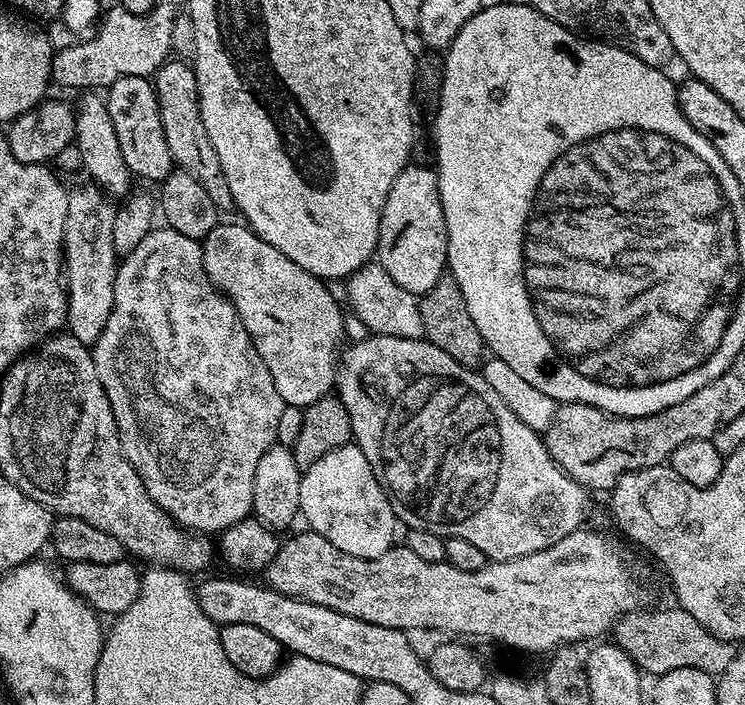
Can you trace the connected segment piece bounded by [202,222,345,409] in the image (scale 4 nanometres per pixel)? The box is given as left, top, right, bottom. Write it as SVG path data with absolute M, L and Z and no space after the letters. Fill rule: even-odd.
M243 222L216 224L202 247L210 282L236 308L285 405L305 409L319 400L320 379L331 374L332 355L344 336L345 309L332 297L331 287L262 242Z

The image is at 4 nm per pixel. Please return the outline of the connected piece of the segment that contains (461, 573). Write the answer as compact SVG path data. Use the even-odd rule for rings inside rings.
M311 530L303 531L298 533L297 536L290 537L289 540L285 539L280 545L278 554L268 563L266 569L266 583L268 587L278 590L287 596L298 596L306 602L314 602L318 606L326 606L330 610L338 610L350 618L358 618L362 622L370 622L374 626L403 628L405 630L429 628L432 632L448 632L444 634L459 634L461 637L485 636L488 640L497 640L498 643L505 644L508 648L517 648L520 652L545 652L545 654L548 654L562 644L575 645L577 642L580 642L576 640L593 639L592 641L595 641L597 638L600 638L595 638L595 636L600 636L603 632L606 632L606 634L611 633L622 616L630 611L639 609L644 604L642 603L643 600L648 596L647 590L640 585L639 578L632 573L632 568L628 565L628 560L624 557L623 550L614 541L607 540L606 537L599 536L596 532L577 530L566 534L566 538L562 538L562 542L558 542L546 550L538 550L534 554L526 554L522 558L514 558L513 560L487 562L478 570L458 570L447 562L426 562L425 559L418 558L418 554L414 554L414 550L410 550L407 546L394 546L390 550L386 550L386 554L378 554L378 558L370 558L369 560L366 558L354 558L354 554L346 554L342 550L338 550L338 546L334 546L334 542L326 542L326 538L322 538L322 534Z

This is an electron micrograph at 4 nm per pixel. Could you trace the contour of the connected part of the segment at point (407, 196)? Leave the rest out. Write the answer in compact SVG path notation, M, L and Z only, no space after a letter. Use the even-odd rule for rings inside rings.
M416 162L409 163L394 178L390 186L390 194L386 198L386 206L380 215L378 226L378 242L376 243L375 259L402 286L402 290L413 292L417 298L424 295L438 282L440 276L445 275L448 263L448 235L446 234L446 218L442 214L442 202L438 194L438 178L431 167L423 168Z

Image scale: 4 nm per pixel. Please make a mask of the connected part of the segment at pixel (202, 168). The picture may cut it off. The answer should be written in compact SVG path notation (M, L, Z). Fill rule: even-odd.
M169 58L156 71L154 77L158 110L162 114L162 130L166 133L166 146L170 146L175 167L194 174L198 182L210 198L214 198L214 206L221 210L233 207L230 186L226 186L226 178L222 174L222 162L218 162L218 153L214 151L214 142L210 142L210 134L206 134L206 126L202 126L202 110L198 94L198 78L196 69L187 60Z

